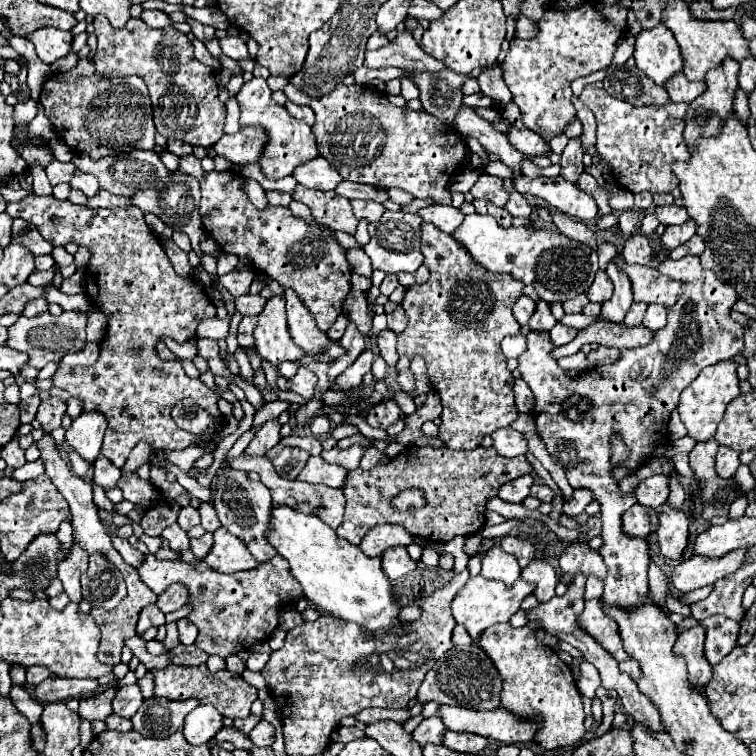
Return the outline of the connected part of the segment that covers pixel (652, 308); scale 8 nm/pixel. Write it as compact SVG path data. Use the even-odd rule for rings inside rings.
M650 304L648 310L646 310L646 316L644 316L644 326L650 328L652 332L664 328L666 324L666 308L660 306L660 304Z

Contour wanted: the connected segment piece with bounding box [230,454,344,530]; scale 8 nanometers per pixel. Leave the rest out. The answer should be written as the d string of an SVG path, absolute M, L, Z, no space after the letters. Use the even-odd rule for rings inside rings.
M238 456L234 460L230 460L230 466L242 466L242 470L254 470L260 474L260 482L272 492L272 504L280 506L286 504L292 510L304 512L304 514L314 514L320 520L324 520L328 526L332 526L334 530L342 524L342 514L344 514L344 494L340 488L328 488L324 484L306 484L306 482L298 482L298 480L284 480L282 476L276 474L272 462L266 456Z

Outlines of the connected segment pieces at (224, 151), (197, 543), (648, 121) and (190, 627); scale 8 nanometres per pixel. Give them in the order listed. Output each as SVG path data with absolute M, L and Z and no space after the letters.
M244 128L232 136L224 134L212 150L232 164L256 162L264 148L264 134L258 128Z
M206 532L202 538L192 538L190 540L190 546L192 546L192 552L194 552L194 556L198 558L198 560L202 560L208 552L210 552L210 548L212 548L212 532Z
M588 84L580 94L598 122L598 144L596 150L602 158L612 164L612 174L622 188L630 192L672 192L678 188L672 162L686 158L686 144L682 140L684 116L688 104L666 104L666 106L632 106L624 100L612 98L606 90Z
M180 618L178 620L178 634L180 634L180 642L182 644L194 644L194 640L198 636L196 626L188 618Z

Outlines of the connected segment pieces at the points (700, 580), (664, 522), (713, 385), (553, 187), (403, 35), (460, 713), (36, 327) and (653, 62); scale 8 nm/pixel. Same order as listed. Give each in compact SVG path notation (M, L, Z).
M738 548L734 552L728 552L722 558L704 558L704 556L690 556L688 560L682 560L672 570L672 586L686 594L690 590L714 584L716 580L736 572L744 562L746 548Z
M664 502L662 512L656 516L654 532L660 542L660 552L672 560L678 560L688 542L688 518L684 512L670 506L670 502Z
M720 362L714 366L708 366L680 396L678 412L680 420L684 422L688 436L694 442L708 442L716 436L716 426L720 424L726 406L740 394L738 376L736 376L736 364L734 362Z
M522 176L514 180L514 186L520 194L534 194L546 200L552 208L576 218L576 220L594 220L598 214L596 202L590 194L582 192L576 184L558 178L528 178Z
M404 30L398 34L394 42L388 46L382 46L378 50L366 52L366 62L364 66L368 68L402 68L402 70L416 70L416 72L440 72L440 68L446 68L436 60L434 56L428 56L412 38L412 32Z
M438 706L438 714L448 730L454 732L472 732L500 742L520 742L526 744L536 732L536 722L516 720L512 712L498 708L494 712L476 712L460 706Z
M50 312L38 314L36 318L26 318L21 315L10 328L6 344L18 352L28 354L28 364L34 368L42 368L50 360L60 362L60 358L68 352L76 352L86 342L86 314L80 312L64 312L62 316L52 316Z
M664 26L642 30L636 36L636 66L656 84L666 84L670 76L682 72L682 58L676 38Z

